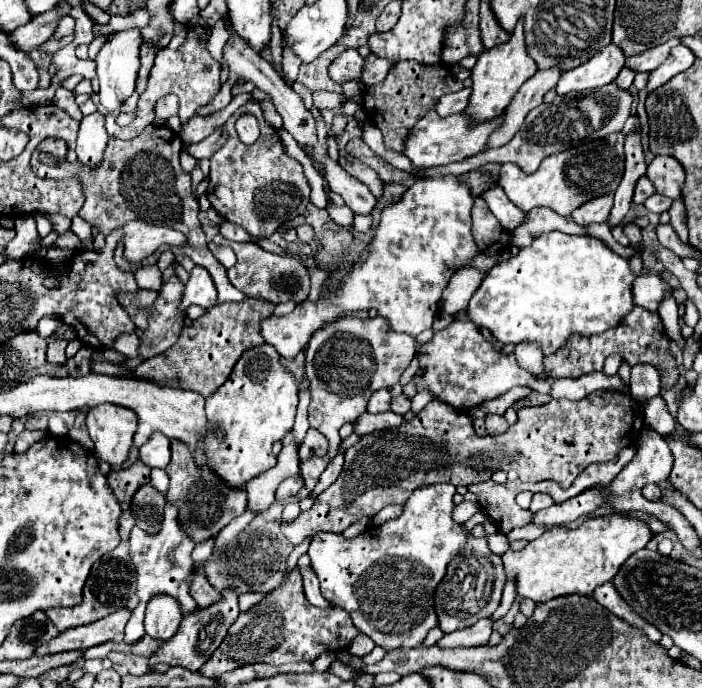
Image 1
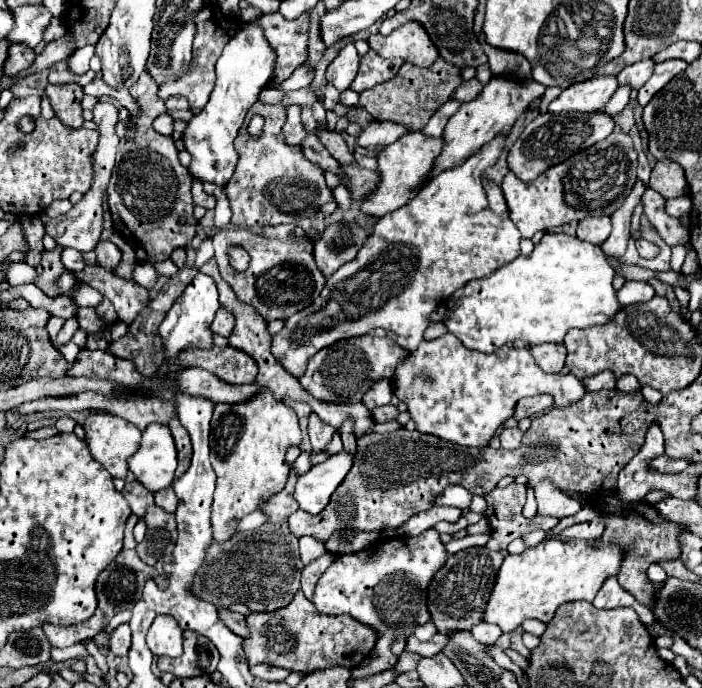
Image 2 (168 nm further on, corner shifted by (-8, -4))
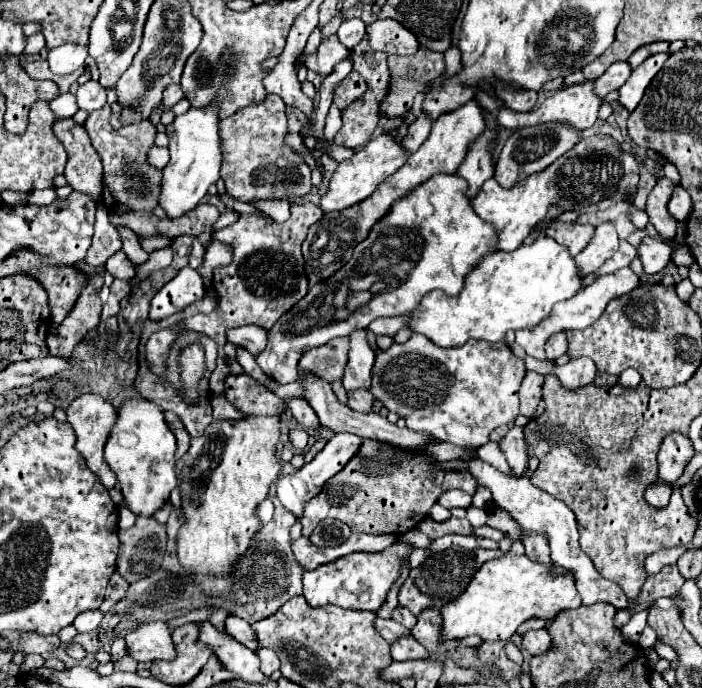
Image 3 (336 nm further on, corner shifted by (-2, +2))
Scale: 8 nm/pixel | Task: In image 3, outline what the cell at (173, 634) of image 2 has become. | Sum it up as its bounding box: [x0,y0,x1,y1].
[126,622,174,662]

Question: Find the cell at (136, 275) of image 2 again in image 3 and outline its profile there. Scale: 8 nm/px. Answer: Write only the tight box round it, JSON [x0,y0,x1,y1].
[106,250,136,280]

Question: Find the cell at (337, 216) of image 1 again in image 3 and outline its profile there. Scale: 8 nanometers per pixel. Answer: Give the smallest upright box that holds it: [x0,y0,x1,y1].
[220,94,312,202]

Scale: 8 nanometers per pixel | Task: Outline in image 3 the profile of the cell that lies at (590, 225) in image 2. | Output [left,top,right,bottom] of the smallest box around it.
[546,222,594,256]

